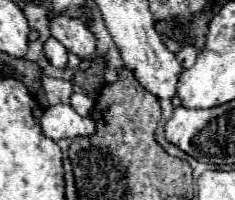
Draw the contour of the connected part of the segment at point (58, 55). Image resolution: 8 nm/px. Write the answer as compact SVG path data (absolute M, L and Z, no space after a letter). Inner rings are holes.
M50 36L50 38L44 42L44 52L46 52L46 58L50 60L52 66L56 66L56 68L64 68L64 66L66 66L68 52L66 52L66 48L64 48L56 38Z

